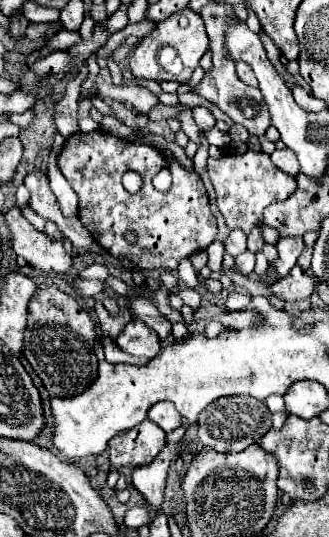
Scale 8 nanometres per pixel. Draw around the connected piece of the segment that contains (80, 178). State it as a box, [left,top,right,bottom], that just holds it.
[57,131,219,271]

